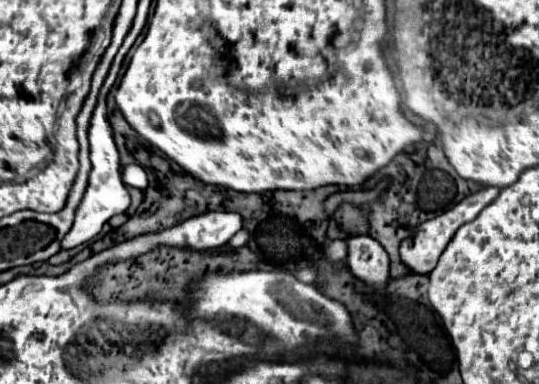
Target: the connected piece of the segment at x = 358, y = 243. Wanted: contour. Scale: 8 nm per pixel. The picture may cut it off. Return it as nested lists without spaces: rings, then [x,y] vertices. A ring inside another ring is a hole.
[[[368,234],[352,236],[348,240],[346,264],[350,272],[366,284],[370,292],[380,292],[388,286],[388,254],[386,250]]]

